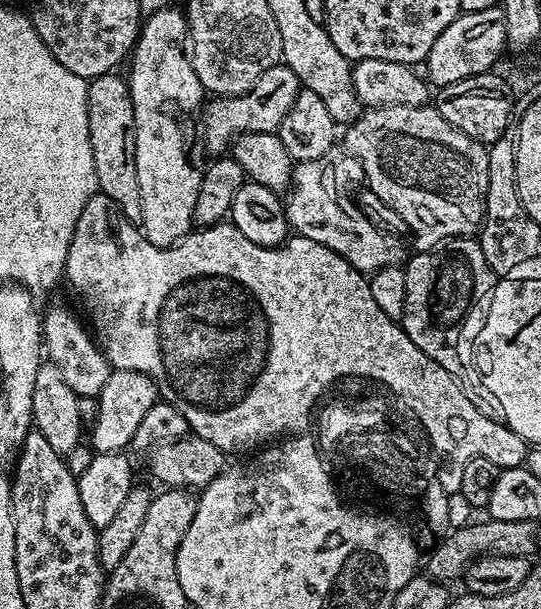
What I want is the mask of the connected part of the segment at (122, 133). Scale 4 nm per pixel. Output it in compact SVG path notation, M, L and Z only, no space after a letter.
M113 72L111 74L103 74L97 78L91 79L88 82L88 131L90 132L90 144L92 145L92 164L91 169L94 171L94 182L98 187L99 193L110 196L113 206L120 211L129 221L139 223L142 216L142 196L138 190L138 168L136 167L136 125L134 124L134 104L132 103L132 96L130 87L123 77L119 78L119 73Z

